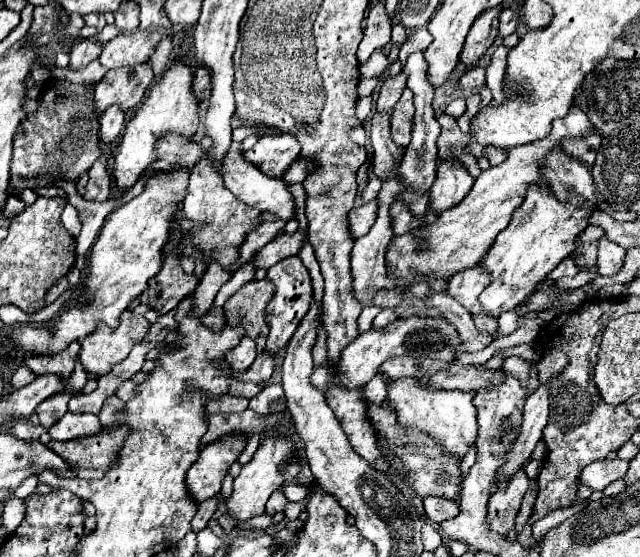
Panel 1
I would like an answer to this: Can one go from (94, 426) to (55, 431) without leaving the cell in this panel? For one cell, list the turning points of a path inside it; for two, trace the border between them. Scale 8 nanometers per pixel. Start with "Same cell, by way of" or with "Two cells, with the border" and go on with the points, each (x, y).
Same cell, by way of (63, 425)

